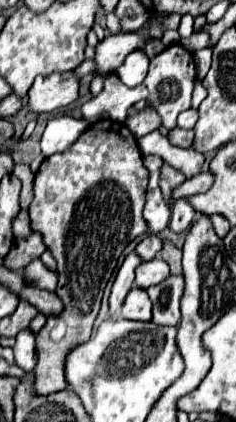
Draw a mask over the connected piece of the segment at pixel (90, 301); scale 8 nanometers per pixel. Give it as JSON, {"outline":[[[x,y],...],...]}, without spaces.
{"outline":[[[98,120],[90,124],[68,150],[48,156],[36,172],[34,200],[30,204],[32,230],[42,232],[46,248],[50,248],[54,260],[58,262],[60,280],[56,296],[64,302],[64,314],[52,314],[52,318],[48,318],[44,328],[36,334],[36,394],[52,394],[68,388],[68,382],[64,380],[64,358],[68,356],[68,350],[90,338],[94,318],[100,310],[104,286],[116,268],[118,256],[128,246],[128,242],[148,232],[142,216],[146,188],[148,170],[142,162],[138,142],[134,134],[130,138],[130,130],[126,128],[126,124],[118,124],[112,120]]]}

